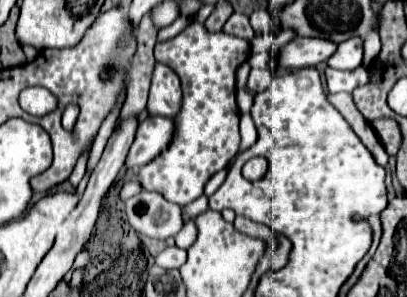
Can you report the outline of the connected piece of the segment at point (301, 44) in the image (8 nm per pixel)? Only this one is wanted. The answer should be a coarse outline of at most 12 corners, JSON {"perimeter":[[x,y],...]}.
{"perimeter":[[297,35],[281,47],[279,67],[315,67],[337,45]]}

